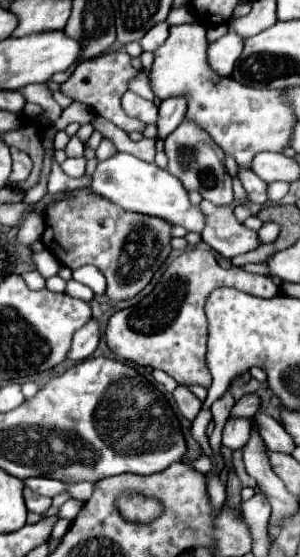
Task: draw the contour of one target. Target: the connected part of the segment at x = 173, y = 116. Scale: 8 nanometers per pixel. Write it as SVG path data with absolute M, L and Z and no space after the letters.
M170 98L160 104L158 112L158 138L166 138L166 134L174 132L186 116L186 100L184 98Z

